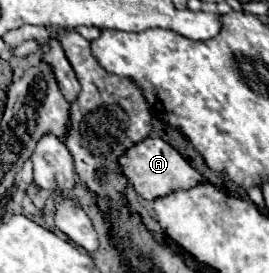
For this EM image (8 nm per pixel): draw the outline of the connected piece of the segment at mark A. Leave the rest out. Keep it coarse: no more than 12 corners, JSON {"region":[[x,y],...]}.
{"region":[[144,138],[118,158],[130,188],[156,200],[202,182],[168,142]]}

